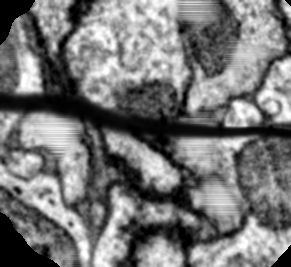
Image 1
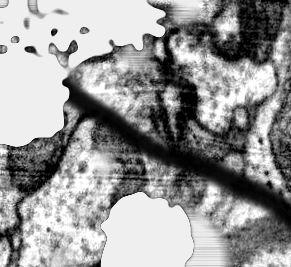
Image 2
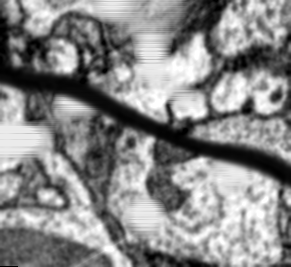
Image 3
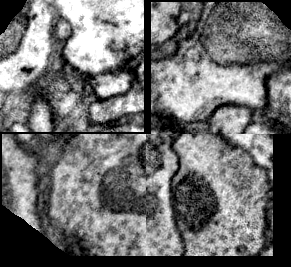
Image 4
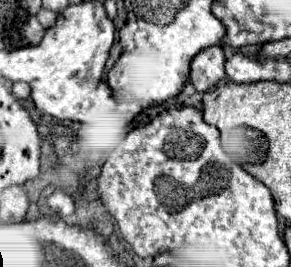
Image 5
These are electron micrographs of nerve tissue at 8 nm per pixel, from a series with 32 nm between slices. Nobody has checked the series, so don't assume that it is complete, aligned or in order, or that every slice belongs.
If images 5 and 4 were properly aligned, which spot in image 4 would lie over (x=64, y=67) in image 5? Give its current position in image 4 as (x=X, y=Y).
(x=111, y=33)

